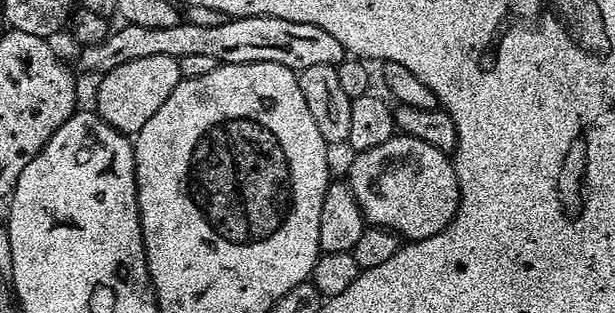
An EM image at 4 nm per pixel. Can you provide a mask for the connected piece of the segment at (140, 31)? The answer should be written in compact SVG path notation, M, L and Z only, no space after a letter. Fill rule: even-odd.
M250 16L249 18L229 18L226 24L213 24L210 28L190 24L187 20L178 21L170 28L142 28L127 24L118 25L116 31L105 34L104 38L92 45L85 45L80 51L80 66L89 70L93 76L99 76L118 68L118 64L126 64L130 60L139 60L142 56L182 56L205 55L210 56L217 64L229 62L242 64L243 62L269 62L282 64L286 68L297 72L310 68L313 64L335 66L344 61L346 51L330 32L317 28L314 24L298 24L298 20L286 20L278 16Z

